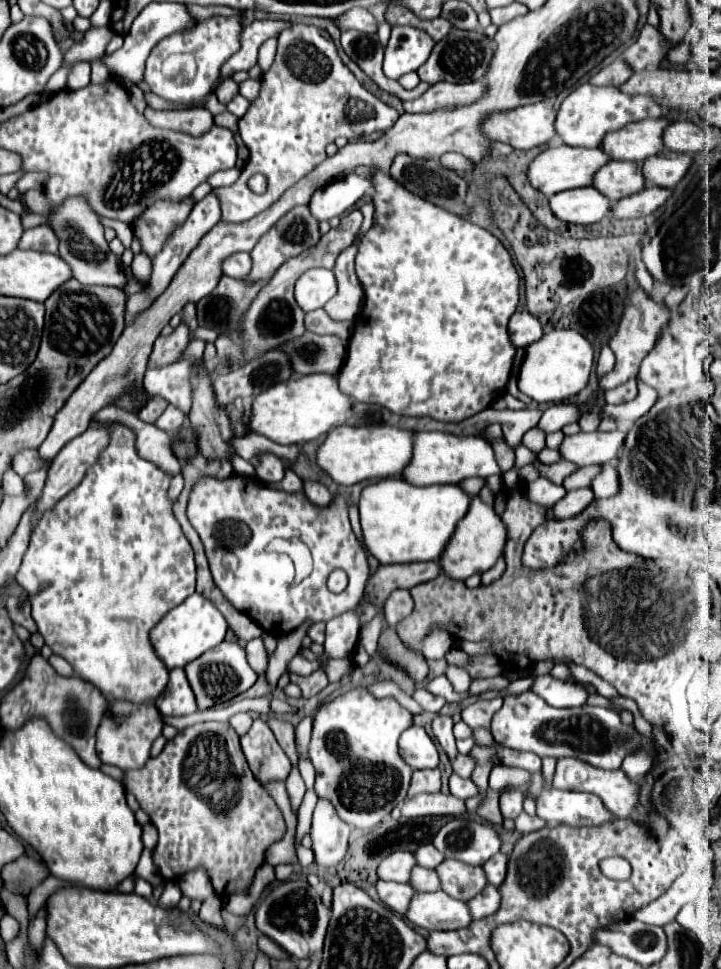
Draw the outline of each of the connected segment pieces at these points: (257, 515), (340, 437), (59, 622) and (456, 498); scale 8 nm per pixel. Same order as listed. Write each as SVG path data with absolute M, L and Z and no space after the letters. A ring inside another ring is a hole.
M238 473L226 479L200 477L188 499L188 519L202 539L216 587L236 609L246 611L252 621L274 637L292 633L304 621L330 621L354 609L364 595L370 565L350 527L348 505L342 495L334 495L330 505L320 507L310 503L304 493L270 489L256 477ZM276 537L298 537L310 547L314 571L302 583L288 585L272 579L264 547ZM334 569L344 569L348 573L348 587L342 593L332 593L326 587L326 579Z
M388 425L368 427L336 427L316 451L316 465L340 485L354 485L366 479L398 477L412 457L414 431L404 431Z
M112 423L110 429L112 429L110 445L100 453L100 459L96 461L96 465L92 469L88 469L88 473L80 481L80 485L76 489L72 489L72 493L68 493L68 497L62 497L56 503L56 509L52 509L52 513L48 513L48 517L44 517L44 521L40 521L40 525L36 525L36 529L32 533L32 539L30 539L30 547L24 553L22 565L16 573L16 581L28 593L28 599L32 603L32 617L34 617L34 621L38 625L38 631L42 633L46 645L56 655L64 657L72 665L74 673L80 679L96 685L104 693L104 697L116 697L118 701L132 701L132 703L140 705L140 703L154 703L160 697L160 693L166 689L166 683L168 683L168 669L164 667L164 663L154 653L148 633L172 607L180 605L186 597L190 597L194 593L196 567L194 567L192 547L190 547L188 539L184 537L184 533L180 529L180 523L176 521L176 517L172 513L172 503L166 497L166 491L170 487L172 477L166 475L164 471L160 471L156 465L148 463L146 459L138 457L136 447L134 447L136 437L126 425Z
M382 479L362 489L360 525L368 553L380 564L434 561L444 551L456 523L466 515L468 495L458 485L416 487L402 479Z

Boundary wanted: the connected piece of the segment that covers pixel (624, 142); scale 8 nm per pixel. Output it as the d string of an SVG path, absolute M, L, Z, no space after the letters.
M644 119L616 129L598 145L616 161L642 161L662 149L662 131L668 119Z

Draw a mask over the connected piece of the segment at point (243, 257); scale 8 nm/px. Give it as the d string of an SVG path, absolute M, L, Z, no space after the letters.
M234 253L222 265L224 275L234 277L234 279L248 277L250 269L252 269L252 257L250 257L250 253Z

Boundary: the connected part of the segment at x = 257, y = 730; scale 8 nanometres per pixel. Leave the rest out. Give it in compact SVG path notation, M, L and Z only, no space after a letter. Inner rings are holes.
M256 719L250 731L242 737L242 751L254 777L262 785L272 779L286 779L292 769L288 757L276 743L274 733L264 719Z

